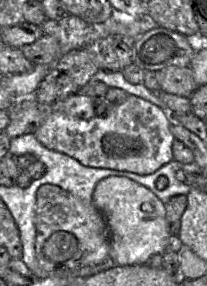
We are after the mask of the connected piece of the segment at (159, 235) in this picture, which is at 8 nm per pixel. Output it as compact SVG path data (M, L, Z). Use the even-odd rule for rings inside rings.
M106 177L94 189L93 204L106 221L110 238L110 260L115 266L146 265L154 255L164 255L171 237L165 204L148 188L129 178Z

